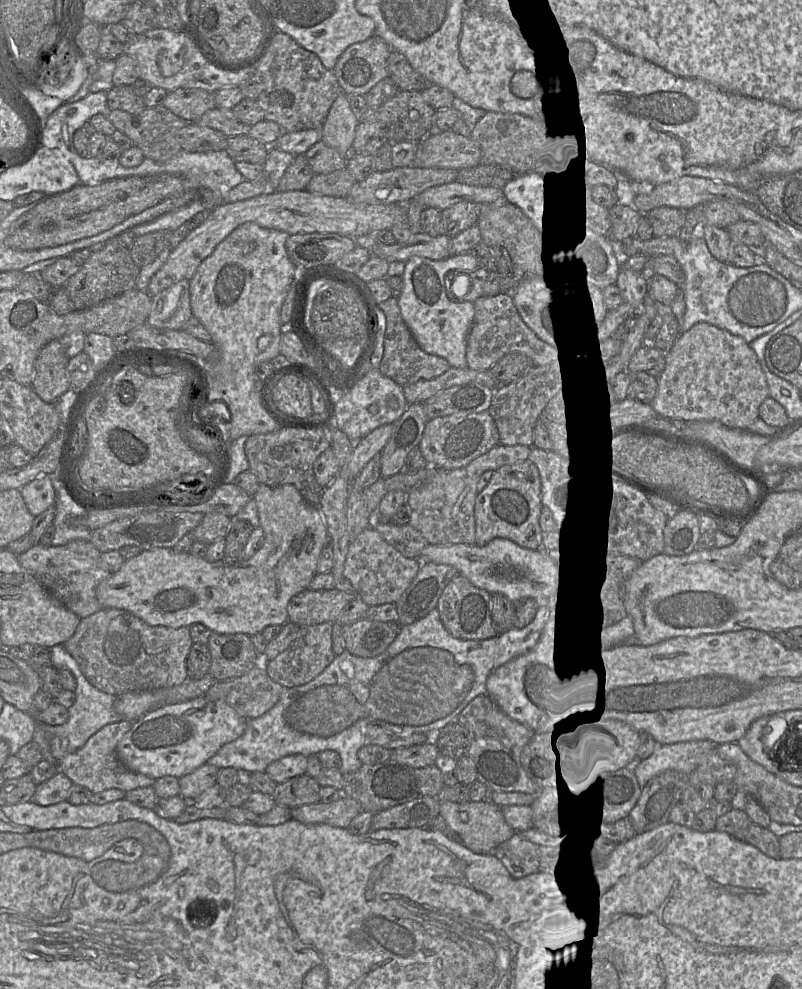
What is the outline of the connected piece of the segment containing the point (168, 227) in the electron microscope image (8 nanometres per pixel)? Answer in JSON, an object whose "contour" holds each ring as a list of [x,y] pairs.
{"contour":[[[198,193],[198,197],[189,204],[175,211],[163,214],[151,222],[137,225],[133,227],[131,231],[137,237],[159,230],[173,232],[194,215],[204,210],[206,210],[205,205],[201,202],[201,198]]]}

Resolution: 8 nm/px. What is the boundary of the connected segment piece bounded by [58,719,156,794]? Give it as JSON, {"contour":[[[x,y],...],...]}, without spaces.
{"contour":[[[122,719],[105,725],[93,734],[81,748],[67,753],[59,759],[59,771],[66,774],[74,784],[88,788],[94,794],[111,788],[127,792],[136,788],[152,786],[156,779],[128,769],[116,754],[119,741],[130,730],[132,724],[132,721]]]}

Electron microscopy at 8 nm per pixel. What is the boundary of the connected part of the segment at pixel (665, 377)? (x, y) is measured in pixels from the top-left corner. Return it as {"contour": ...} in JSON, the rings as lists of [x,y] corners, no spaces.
{"contour":[[[705,322],[679,335],[665,355],[665,367],[657,382],[657,393],[650,404],[657,415],[686,421],[717,420],[735,429],[747,429],[759,417],[761,403],[769,397],[765,373],[750,344],[740,336]]]}

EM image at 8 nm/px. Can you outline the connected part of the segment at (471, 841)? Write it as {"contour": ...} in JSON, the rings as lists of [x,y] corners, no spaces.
{"contour":[[[490,799],[483,801],[451,802],[441,801],[440,815],[443,816],[449,828],[455,831],[461,842],[470,850],[487,854],[492,853],[494,848],[503,841],[511,838],[515,831],[507,824],[499,807]]]}

